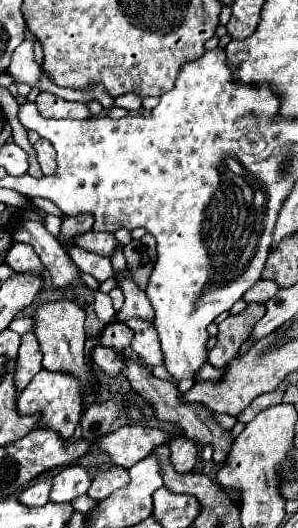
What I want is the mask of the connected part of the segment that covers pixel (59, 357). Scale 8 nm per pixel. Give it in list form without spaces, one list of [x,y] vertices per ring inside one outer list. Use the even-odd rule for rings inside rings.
[[[54,301],[54,303],[44,303],[36,309],[34,313],[36,319],[36,329],[34,335],[38,337],[38,343],[42,347],[44,353],[44,361],[42,365],[48,371],[66,371],[66,373],[74,373],[82,379],[82,387],[84,387],[84,405],[92,403],[98,395],[88,391],[88,369],[84,363],[84,341],[86,341],[86,333],[84,333],[84,321],[86,321],[86,313],[74,303],[74,301]]]

